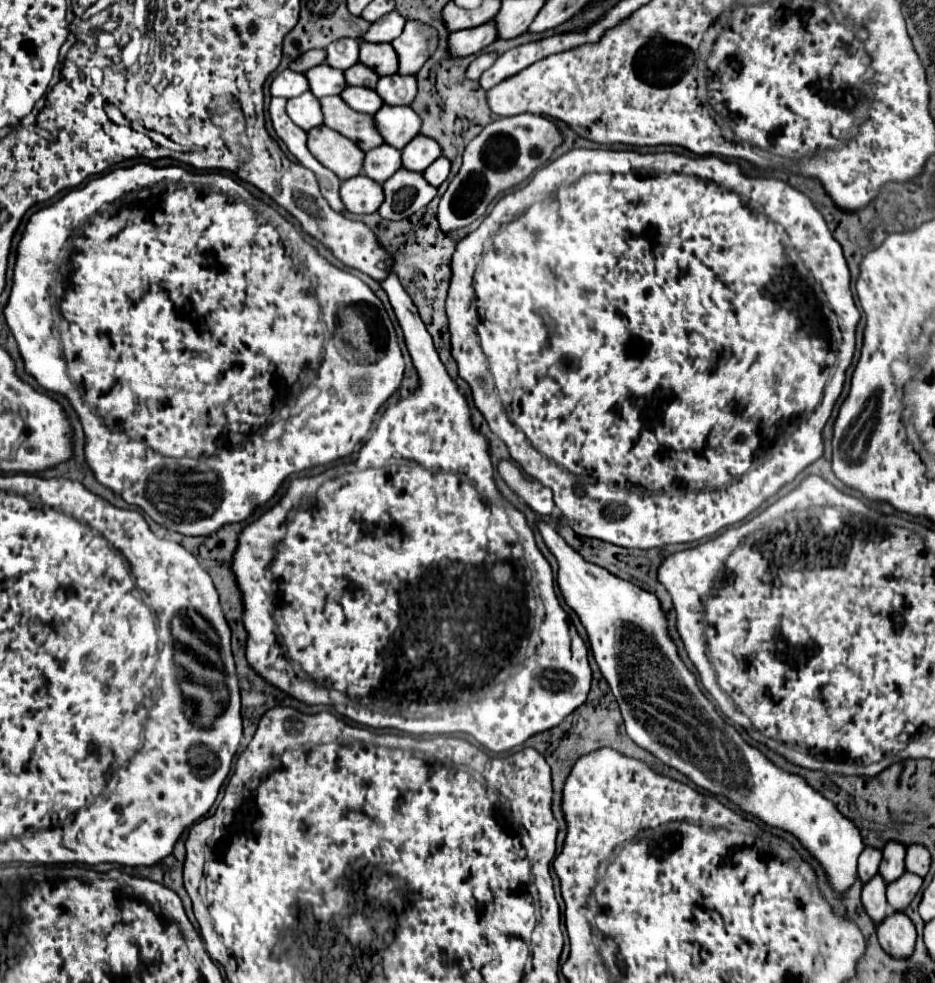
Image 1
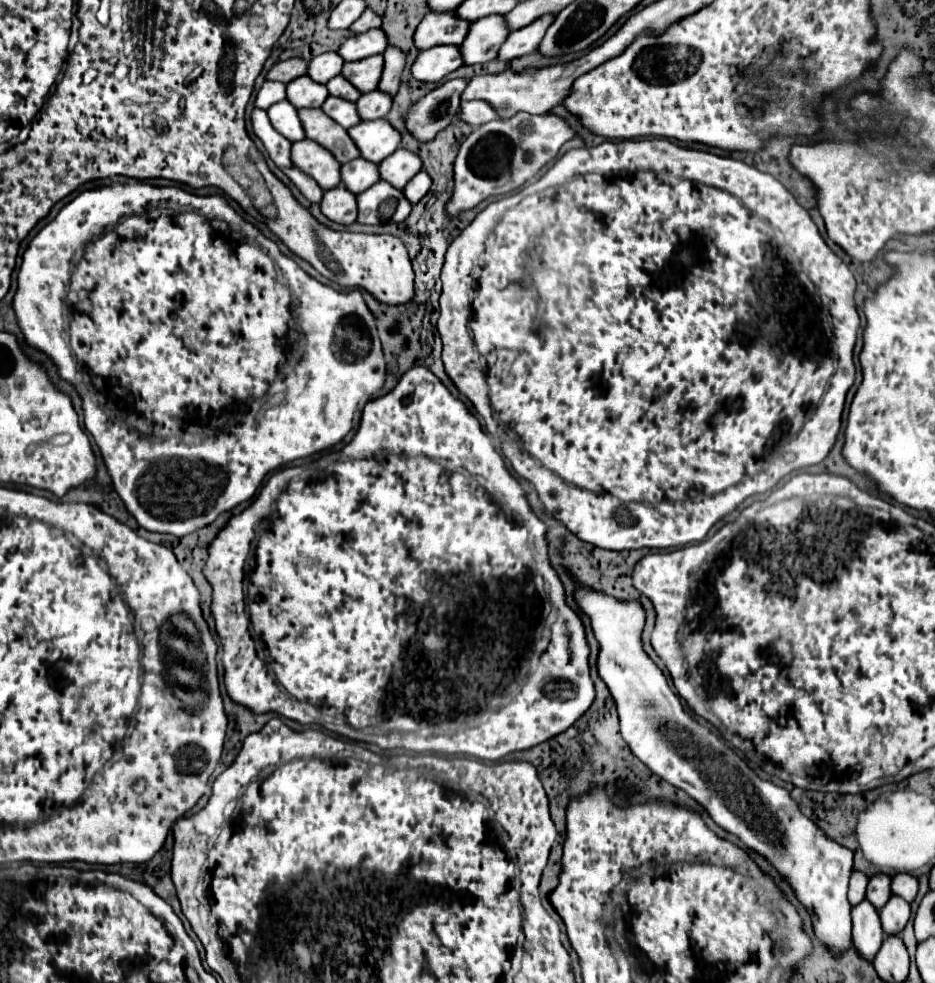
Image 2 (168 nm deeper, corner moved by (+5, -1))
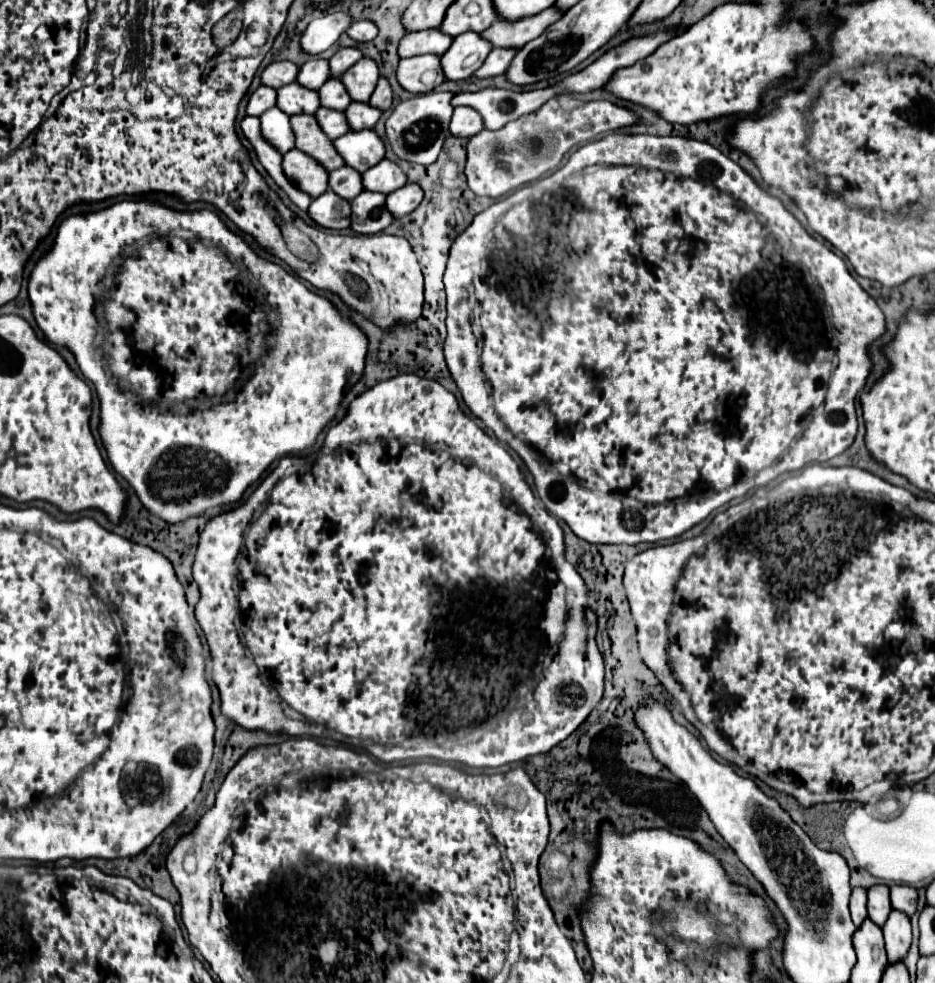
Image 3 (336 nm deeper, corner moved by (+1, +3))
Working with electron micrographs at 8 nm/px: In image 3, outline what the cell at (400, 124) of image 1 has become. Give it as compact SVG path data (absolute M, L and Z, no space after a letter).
M364 130L360 134L344 134L334 142L336 152L342 156L346 166L364 172L376 166L384 158L384 142L374 130Z

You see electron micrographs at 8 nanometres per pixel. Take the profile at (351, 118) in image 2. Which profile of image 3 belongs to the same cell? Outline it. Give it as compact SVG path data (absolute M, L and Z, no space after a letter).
M320 108L316 114L316 122L322 128L322 132L334 140L340 138L344 132L348 132L348 124L344 122L344 112L332 112L332 110L324 110Z

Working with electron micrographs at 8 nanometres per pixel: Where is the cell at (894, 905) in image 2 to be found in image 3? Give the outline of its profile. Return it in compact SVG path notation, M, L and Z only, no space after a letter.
M890 912L888 922L884 924L882 932L884 932L884 942L886 942L888 964L902 962L912 944L910 920L904 918L904 914L900 914L900 912Z

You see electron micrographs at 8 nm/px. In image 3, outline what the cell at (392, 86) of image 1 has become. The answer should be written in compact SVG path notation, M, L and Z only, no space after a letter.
M352 102L344 114L346 114L350 130L352 132L360 132L360 130L374 128L374 124L378 122L378 118L380 118L382 112L376 110L376 108L372 108L372 106L368 106L368 104Z

